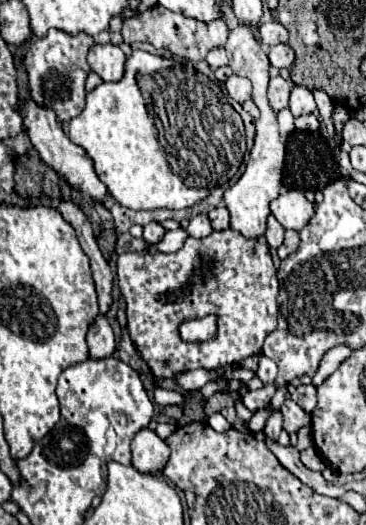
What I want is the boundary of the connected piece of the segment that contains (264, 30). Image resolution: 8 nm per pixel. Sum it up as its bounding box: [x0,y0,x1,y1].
[259,21,287,47]

